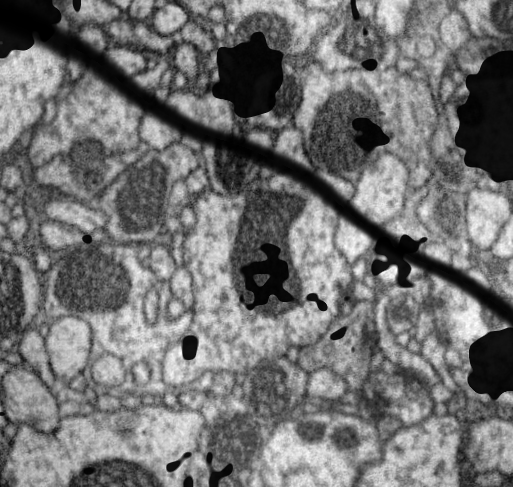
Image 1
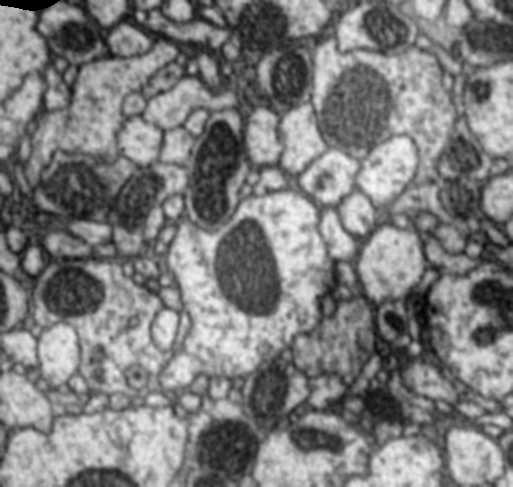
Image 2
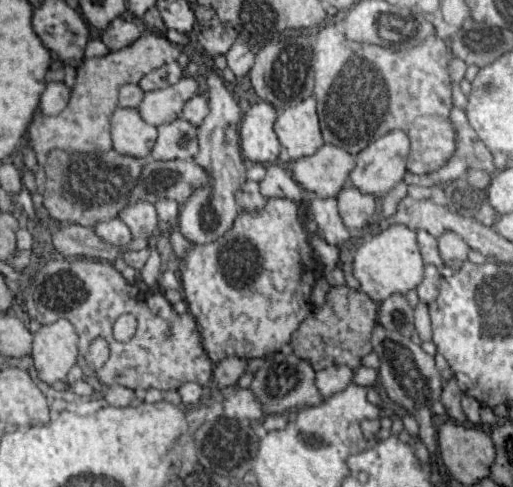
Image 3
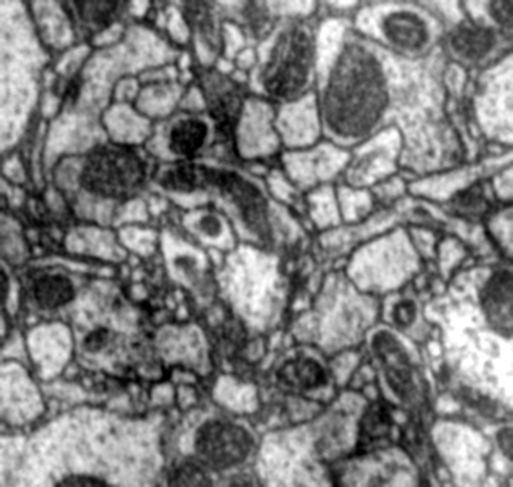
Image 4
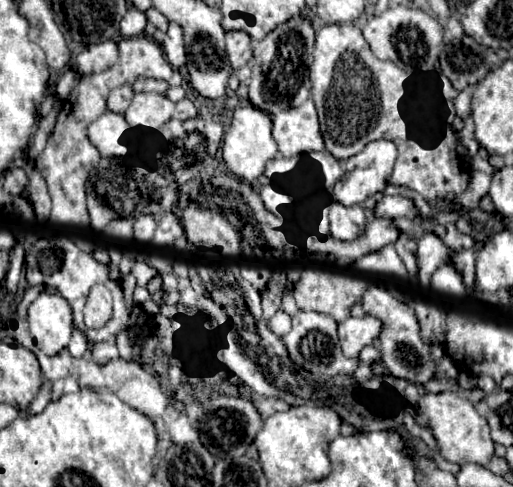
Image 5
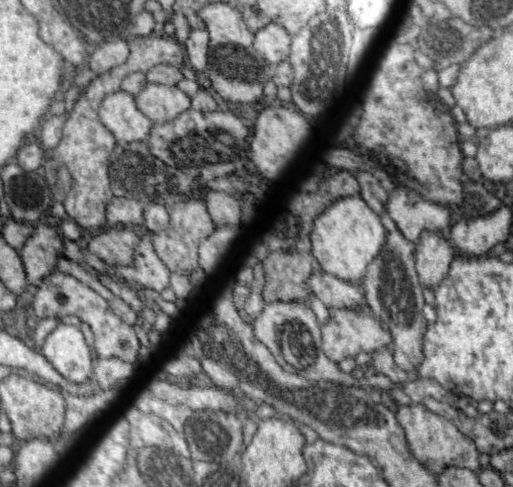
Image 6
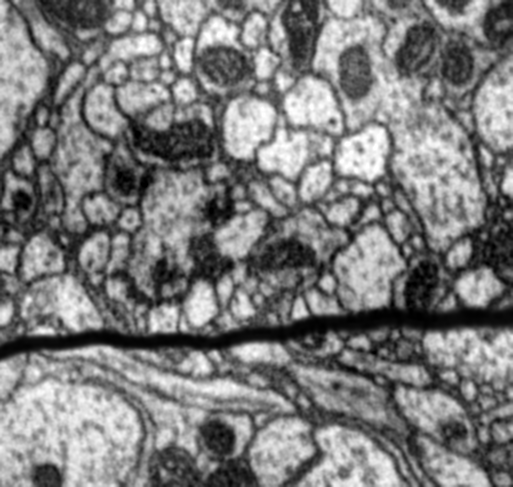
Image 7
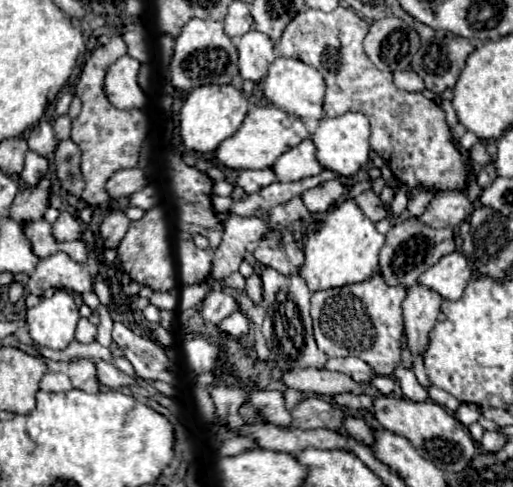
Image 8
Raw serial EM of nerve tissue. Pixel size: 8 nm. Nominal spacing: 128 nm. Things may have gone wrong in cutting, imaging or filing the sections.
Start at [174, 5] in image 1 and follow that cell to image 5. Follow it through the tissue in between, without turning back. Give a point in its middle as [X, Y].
[174, 45]

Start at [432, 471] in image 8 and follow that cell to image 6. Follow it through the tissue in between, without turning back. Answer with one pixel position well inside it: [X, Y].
[458, 485]

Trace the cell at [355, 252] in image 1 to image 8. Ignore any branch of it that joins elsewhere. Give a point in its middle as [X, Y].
[296, 164]

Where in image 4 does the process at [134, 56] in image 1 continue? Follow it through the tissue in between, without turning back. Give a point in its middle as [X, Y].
[111, 34]

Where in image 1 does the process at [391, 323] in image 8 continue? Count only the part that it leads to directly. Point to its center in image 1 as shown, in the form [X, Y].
[323, 383]

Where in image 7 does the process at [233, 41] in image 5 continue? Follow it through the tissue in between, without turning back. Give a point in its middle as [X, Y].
[254, 30]

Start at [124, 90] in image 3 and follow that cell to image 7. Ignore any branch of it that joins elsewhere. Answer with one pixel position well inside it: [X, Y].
[117, 76]

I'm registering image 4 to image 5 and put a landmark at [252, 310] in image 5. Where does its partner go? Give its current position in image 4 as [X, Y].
[248, 330]

